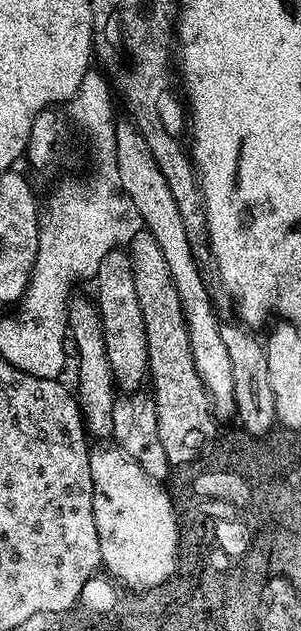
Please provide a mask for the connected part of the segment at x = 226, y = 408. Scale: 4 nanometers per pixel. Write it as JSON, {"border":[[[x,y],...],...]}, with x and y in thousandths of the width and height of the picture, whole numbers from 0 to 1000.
{"border":[[[385,195],[385,269],[399,269],[399,295],[412,295],[412,307],[425,307],[452,333],[465,333],[482,366],[518,377],[518,387],[545,403],[545,415],[558,415],[565,439],[585,453],[585,466],[598,466],[618,499],[638,571],[651,574],[684,623],[698,626],[698,645],[728,667],[761,669],[784,658],[784,631],[771,618],[771,572],[757,567],[744,536],[731,536],[738,513],[711,496],[684,444],[658,426],[661,414],[631,395],[611,345],[598,345],[598,326],[585,326],[585,314],[571,314],[571,301],[558,301],[545,276],[532,263],[518,263],[518,250],[505,250],[505,238],[492,238],[492,225],[478,225],[478,212],[465,212],[449,197]]]}

